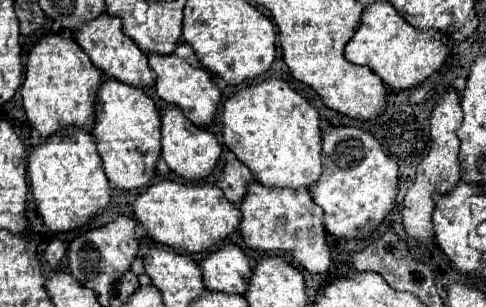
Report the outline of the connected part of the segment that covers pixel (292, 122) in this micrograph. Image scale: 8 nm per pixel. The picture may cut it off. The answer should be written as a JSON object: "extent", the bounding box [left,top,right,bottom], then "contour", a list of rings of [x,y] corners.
{"extent":[221,78,321,188],"contour":[[[265,78],[231,94],[221,108],[225,146],[265,186],[309,188],[321,172],[319,112],[285,80]]]}

